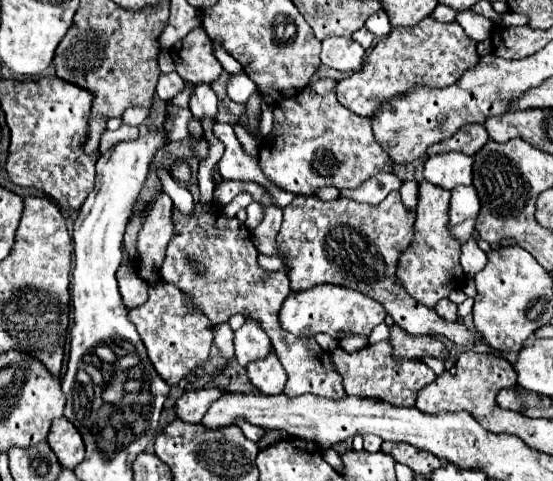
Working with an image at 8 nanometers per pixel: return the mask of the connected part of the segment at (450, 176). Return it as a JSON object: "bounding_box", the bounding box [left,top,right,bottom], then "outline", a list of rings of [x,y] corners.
{"bounding_box":[424,152,472,190],"outline":[[[462,152],[434,154],[424,164],[424,178],[432,184],[452,190],[454,186],[472,184],[472,158]]]}

